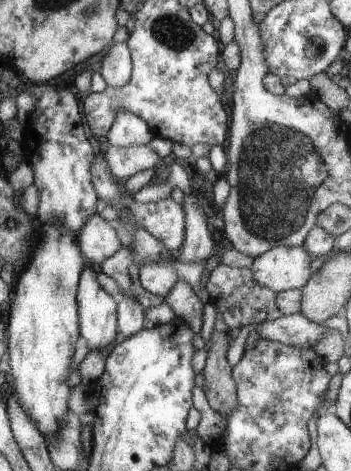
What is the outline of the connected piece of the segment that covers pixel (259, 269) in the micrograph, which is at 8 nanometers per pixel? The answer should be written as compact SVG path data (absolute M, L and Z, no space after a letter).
M304 245L274 247L261 254L260 257L255 257L251 269L258 284L271 288L275 293L279 293L290 289L301 289L313 275L312 270L310 270L310 263L313 260L314 258L311 257L311 254L308 254Z

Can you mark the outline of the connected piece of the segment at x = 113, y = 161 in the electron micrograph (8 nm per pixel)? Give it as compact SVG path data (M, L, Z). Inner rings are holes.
M110 145L104 154L108 170L124 182L137 172L154 168L160 156L148 145L117 147Z

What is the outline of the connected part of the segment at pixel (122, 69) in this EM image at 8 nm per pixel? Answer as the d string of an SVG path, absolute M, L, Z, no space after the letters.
M126 43L115 44L106 51L100 73L108 87L123 87L132 76L133 62Z

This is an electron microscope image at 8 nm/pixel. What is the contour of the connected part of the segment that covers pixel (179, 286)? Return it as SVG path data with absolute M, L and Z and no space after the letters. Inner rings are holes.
M176 281L165 296L165 301L175 312L176 318L189 323L194 332L200 334L202 303L190 285L183 281Z

